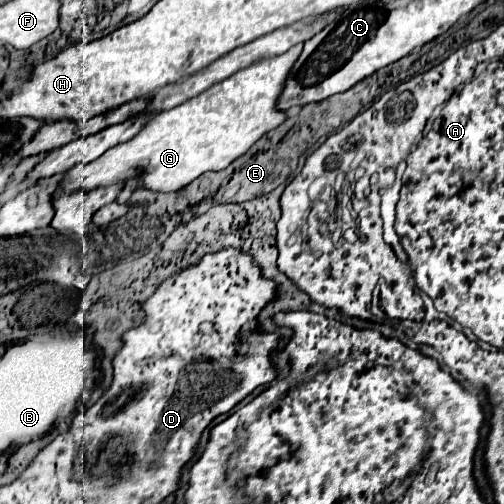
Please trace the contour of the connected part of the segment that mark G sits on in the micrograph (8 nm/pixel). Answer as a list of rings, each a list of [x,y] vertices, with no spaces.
[[[297,44],[297,46],[293,46],[293,50],[287,50],[281,56],[263,58],[263,60],[251,64],[249,68],[235,72],[227,80],[223,80],[223,82],[215,84],[213,88],[201,92],[199,96],[179,104],[177,108],[157,114],[153,118],[153,122],[149,122],[149,126],[145,126],[145,130],[141,130],[141,134],[135,134],[129,142],[113,146],[101,158],[97,158],[85,166],[75,166],[75,168],[67,170],[63,176],[63,190],[75,192],[75,194],[67,196],[63,192],[63,194],[55,196],[57,198],[53,202],[55,218],[53,218],[51,226],[53,228],[73,228],[73,226],[89,224],[91,216],[105,204],[111,204],[117,198],[117,194],[121,192],[113,184],[121,184],[121,188],[125,188],[129,184],[129,180],[137,180],[137,188],[147,188],[153,192],[175,192],[175,190],[185,188],[189,182],[199,178],[203,172],[211,172],[211,170],[217,172],[217,170],[227,168],[235,158],[245,154],[263,134],[277,128],[285,120],[285,112],[277,112],[277,98],[283,90],[289,70],[295,64],[295,60],[299,58],[301,50],[303,50],[303,44]]]

